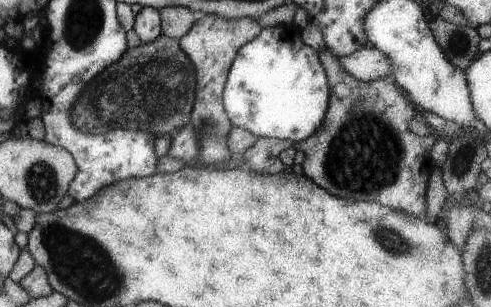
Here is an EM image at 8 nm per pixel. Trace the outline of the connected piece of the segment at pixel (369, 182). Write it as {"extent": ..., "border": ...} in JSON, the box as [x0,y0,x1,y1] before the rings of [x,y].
{"extent":[293,50,437,216],"border":[[[323,50],[318,56],[324,63],[331,86],[330,104],[325,114],[325,123],[314,134],[296,142],[293,147],[304,153],[304,162],[299,170],[319,187],[331,195],[345,197],[349,201],[377,202],[396,210],[406,211],[414,216],[427,211],[426,191],[433,169],[437,166],[430,157],[431,148],[437,139],[432,136],[418,136],[409,130],[409,122],[419,117],[419,110],[395,81],[373,80],[355,81],[351,87],[338,77],[342,67],[337,65],[336,57]]]}

